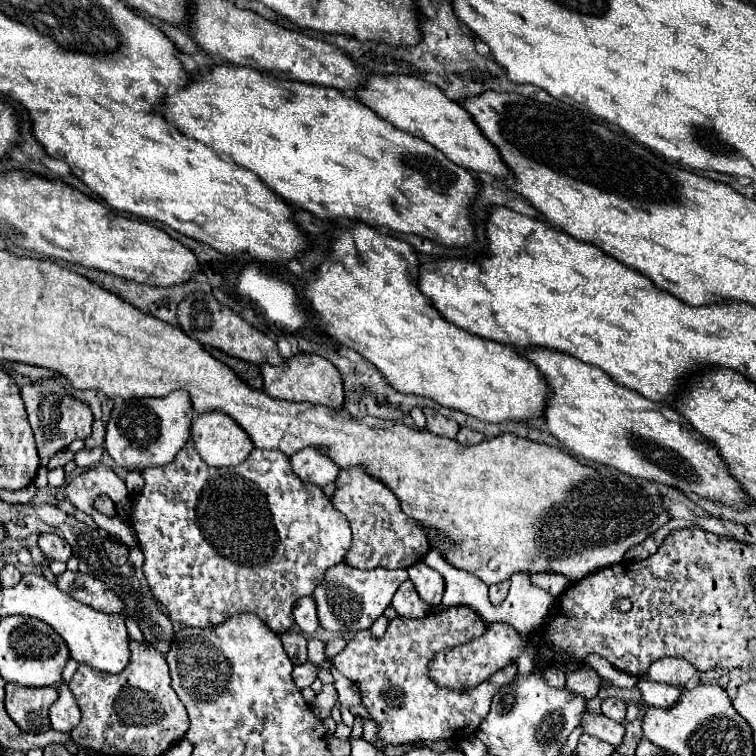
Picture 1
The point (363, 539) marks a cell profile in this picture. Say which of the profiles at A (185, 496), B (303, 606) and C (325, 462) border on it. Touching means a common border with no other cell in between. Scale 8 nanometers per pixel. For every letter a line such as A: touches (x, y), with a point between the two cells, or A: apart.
A: touches (349, 526)
B: apart
C: touches (337, 476)

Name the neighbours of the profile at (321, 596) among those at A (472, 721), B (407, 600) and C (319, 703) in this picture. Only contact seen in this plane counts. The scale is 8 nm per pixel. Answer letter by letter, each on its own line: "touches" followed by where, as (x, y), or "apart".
A: touches (358, 631)
B: touches (397, 590)
C: apart

